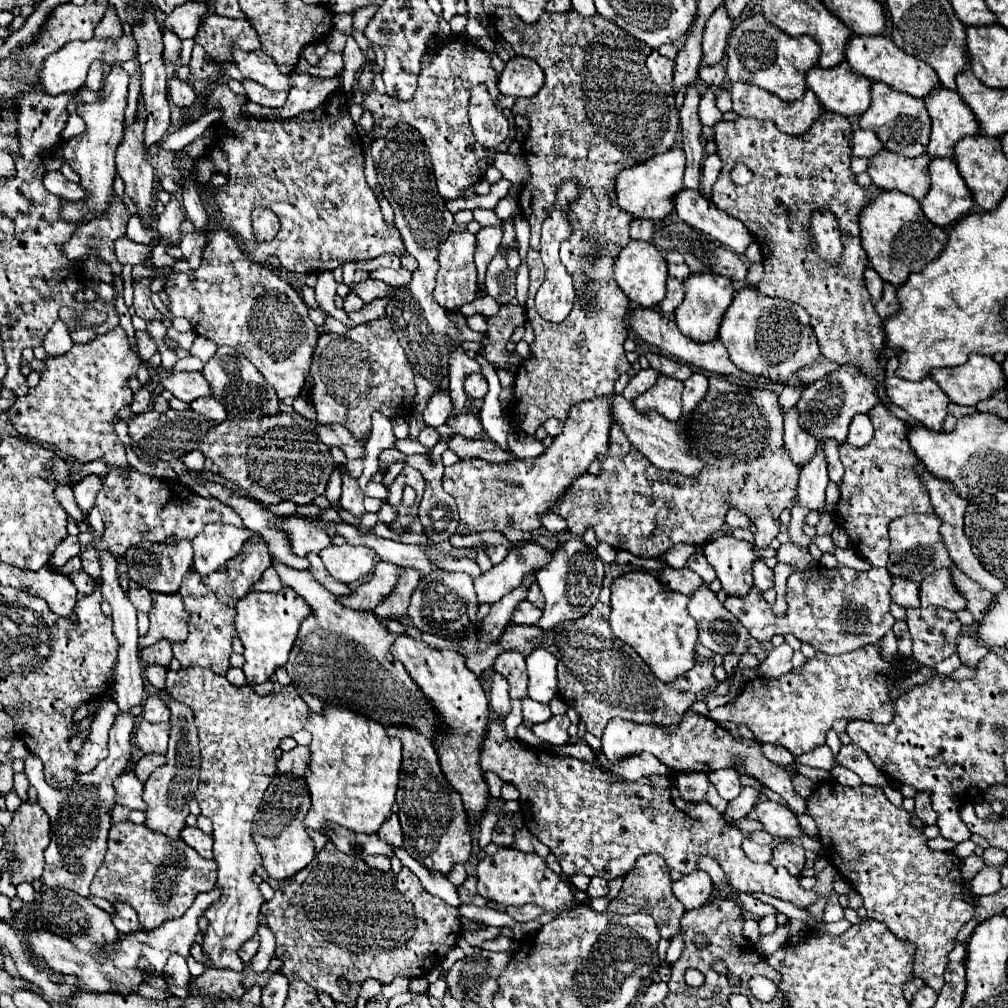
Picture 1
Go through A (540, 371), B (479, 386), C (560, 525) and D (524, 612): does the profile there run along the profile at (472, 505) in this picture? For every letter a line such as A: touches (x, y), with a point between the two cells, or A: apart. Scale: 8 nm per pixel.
A: touches (586, 400)
B: apart
C: touches (539, 518)
D: apart

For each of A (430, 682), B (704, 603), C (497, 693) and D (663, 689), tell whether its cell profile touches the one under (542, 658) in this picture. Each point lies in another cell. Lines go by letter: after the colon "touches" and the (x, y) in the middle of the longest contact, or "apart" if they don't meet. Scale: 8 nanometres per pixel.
A: apart
B: apart
C: apart
D: touches (556, 664)

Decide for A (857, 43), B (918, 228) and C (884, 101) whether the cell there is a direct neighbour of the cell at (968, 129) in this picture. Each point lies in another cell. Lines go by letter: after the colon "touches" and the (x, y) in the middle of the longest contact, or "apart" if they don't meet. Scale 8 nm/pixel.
A: touches (932, 91)
B: apart
C: touches (930, 123)

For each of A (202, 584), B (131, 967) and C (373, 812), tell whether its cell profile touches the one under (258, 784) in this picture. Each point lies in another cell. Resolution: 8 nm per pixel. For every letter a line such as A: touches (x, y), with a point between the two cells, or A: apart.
A: touches (204, 667)
B: touches (218, 899)
C: touches (306, 720)

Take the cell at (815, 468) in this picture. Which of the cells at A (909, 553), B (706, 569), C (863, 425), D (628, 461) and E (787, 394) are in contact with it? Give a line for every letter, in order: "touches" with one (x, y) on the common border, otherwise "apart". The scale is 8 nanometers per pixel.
A: apart
B: apart
C: apart
D: touches (797, 485)
E: apart

